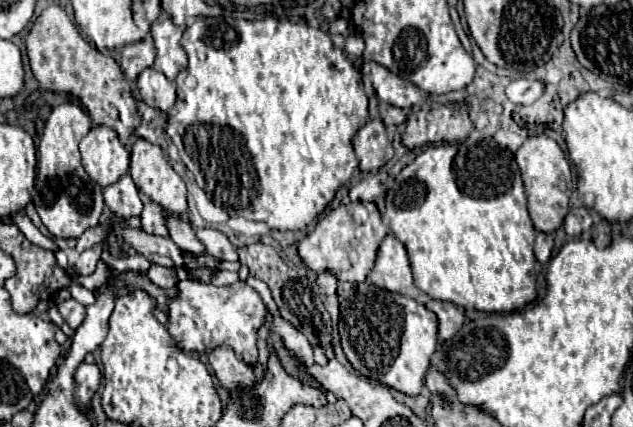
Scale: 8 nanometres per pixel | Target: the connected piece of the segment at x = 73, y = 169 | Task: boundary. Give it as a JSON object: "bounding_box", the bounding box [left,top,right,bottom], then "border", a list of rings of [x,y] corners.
{"bounding_box":[34,102,104,238],"border":[[[64,102],[52,108],[44,134],[38,144],[38,176],[34,206],[42,218],[42,224],[56,238],[78,238],[86,228],[100,222],[104,210],[102,186],[90,180],[80,162],[78,144],[92,128],[92,122],[84,108],[76,102]]]}

